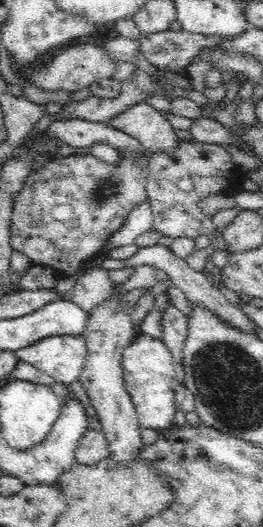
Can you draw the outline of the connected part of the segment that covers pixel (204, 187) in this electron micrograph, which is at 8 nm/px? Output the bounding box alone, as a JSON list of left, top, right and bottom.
[146,140,243,241]

